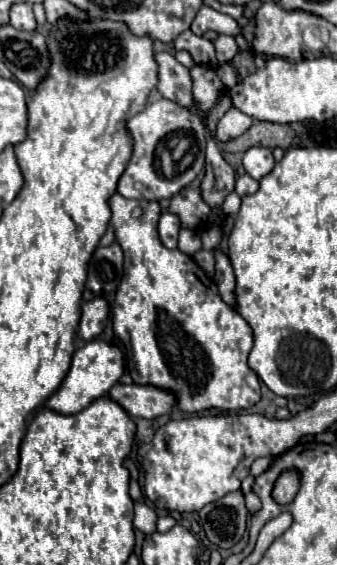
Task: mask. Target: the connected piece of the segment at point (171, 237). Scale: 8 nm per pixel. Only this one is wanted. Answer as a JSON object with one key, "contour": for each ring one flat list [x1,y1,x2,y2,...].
{"contour":[[167,212,159,220,159,238,165,248,177,248,177,236,179,236,179,216]]}

